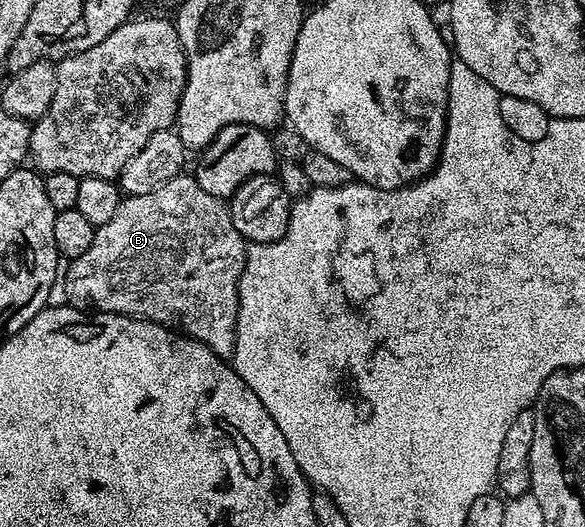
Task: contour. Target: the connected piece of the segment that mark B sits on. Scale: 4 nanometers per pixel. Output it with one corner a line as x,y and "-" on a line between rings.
181,175
170,179
158,191
150,195
138,195
137,197
125,196
121,200
118,212
110,218
110,223
99,226
94,235
94,243
78,259
74,259
67,266
68,273
63,274
63,279
69,298
76,303
89,301
95,308
102,313
121,313
124,317
137,317
143,321
153,321
159,325
164,325
170,330
179,331
196,341
201,341
214,355
228,359
231,358
234,347
236,346
236,320
238,319
238,287
240,286
240,276
244,270
244,255
246,252
246,242
243,235
234,227
231,208
226,204
225,198
209,195
198,187
195,176

